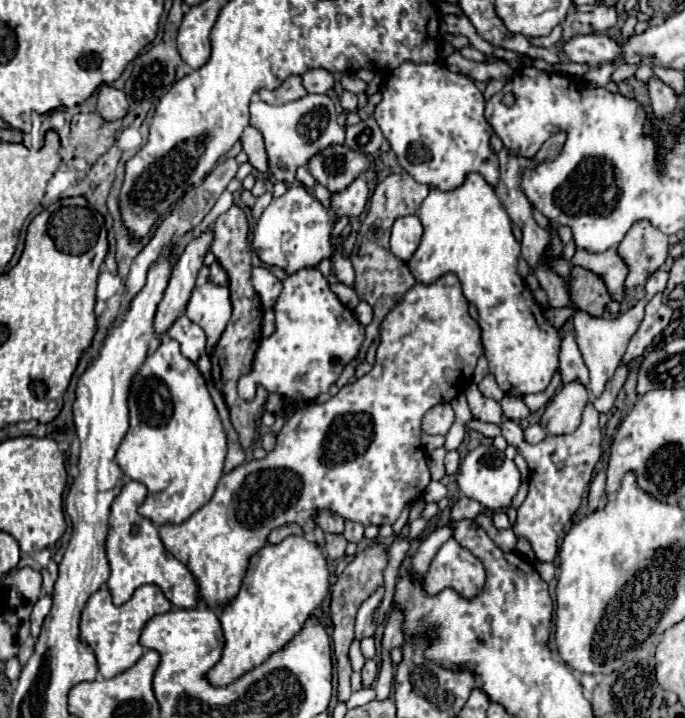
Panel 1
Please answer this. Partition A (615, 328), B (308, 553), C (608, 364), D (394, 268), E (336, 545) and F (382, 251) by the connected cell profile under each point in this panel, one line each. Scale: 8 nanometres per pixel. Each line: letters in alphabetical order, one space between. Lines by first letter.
A C
B
D F
E

